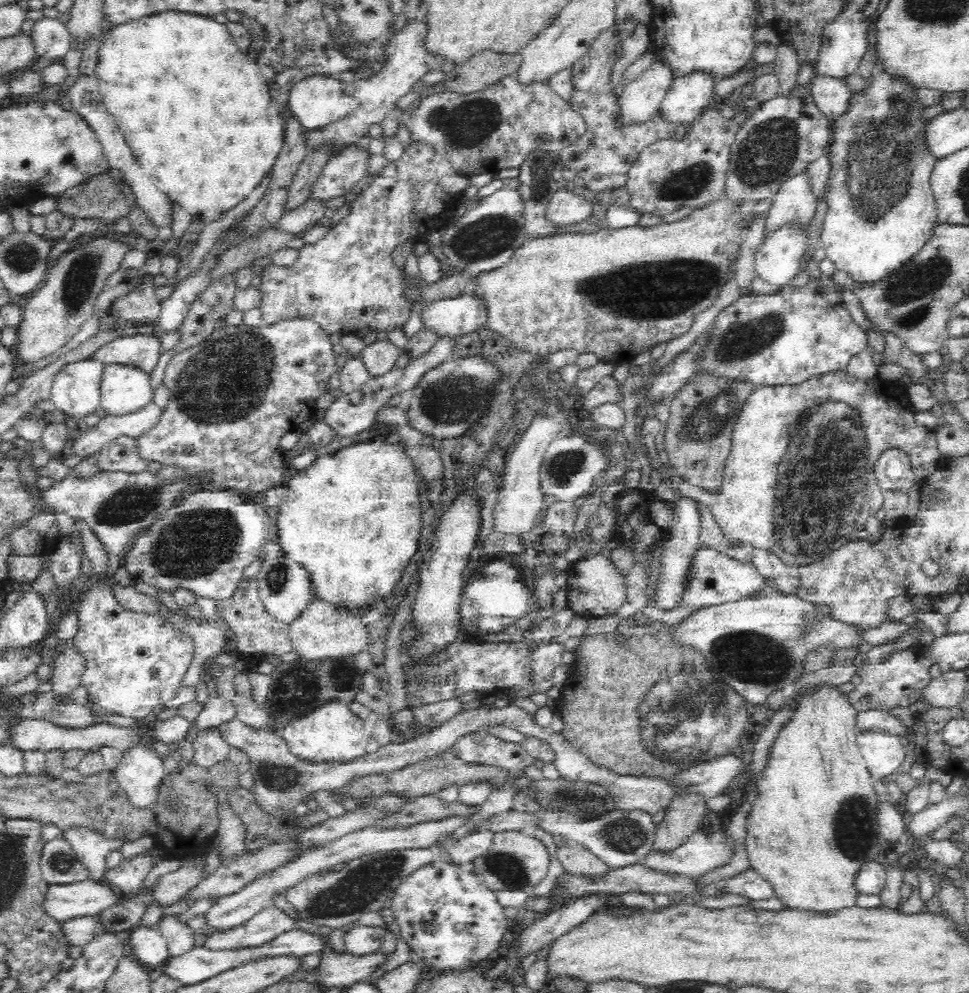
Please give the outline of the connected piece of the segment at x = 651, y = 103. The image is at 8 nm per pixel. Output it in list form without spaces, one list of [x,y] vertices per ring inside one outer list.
[[[655,58],[643,73],[623,88],[618,100],[622,121],[637,123],[649,119],[660,109],[674,79],[670,63]]]

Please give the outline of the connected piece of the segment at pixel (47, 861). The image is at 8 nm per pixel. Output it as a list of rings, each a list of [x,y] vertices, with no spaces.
[[[62,835],[44,842],[42,858],[38,858],[42,879],[48,885],[70,884],[88,880],[88,873],[84,865],[78,863],[75,856],[62,855]]]

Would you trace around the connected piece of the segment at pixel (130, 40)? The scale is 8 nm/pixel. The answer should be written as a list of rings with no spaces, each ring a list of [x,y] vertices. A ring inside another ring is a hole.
[[[173,10],[158,12],[158,14],[140,18],[138,21],[126,25],[110,28],[99,48],[99,59],[95,66],[94,76],[98,80],[98,90],[102,97],[102,104],[115,118],[119,131],[126,139],[144,175],[154,178],[158,190],[167,194],[167,197],[172,202],[176,202],[182,210],[186,210],[192,218],[191,222],[212,224],[224,212],[228,212],[238,202],[248,198],[248,194],[252,194],[252,190],[256,190],[264,182],[264,178],[270,172],[273,172],[272,168],[278,162],[278,156],[284,146],[284,126],[282,126],[282,118],[280,118],[280,112],[278,112],[277,102],[274,102],[270,94],[270,87],[261,74],[261,68],[254,61],[248,61],[249,56],[248,52],[242,52],[240,47],[234,44],[226,27],[214,21],[213,18],[179,13]]]

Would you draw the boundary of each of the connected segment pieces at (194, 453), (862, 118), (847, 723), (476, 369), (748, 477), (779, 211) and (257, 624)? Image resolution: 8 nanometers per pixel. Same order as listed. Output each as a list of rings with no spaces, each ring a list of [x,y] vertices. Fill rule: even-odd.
[[[296,317],[295,319],[282,319],[281,321],[270,323],[269,325],[261,324],[258,327],[246,326],[242,323],[239,326],[221,324],[201,343],[194,346],[186,347],[175,355],[172,355],[168,367],[165,371],[163,384],[170,389],[170,400],[164,410],[158,424],[148,433],[142,434],[136,438],[136,451],[138,456],[144,462],[158,462],[162,465],[171,465],[176,463],[190,471],[192,475],[201,475],[206,473],[212,481],[213,486],[219,486],[227,490],[233,489],[235,492],[264,492],[269,488],[274,488],[282,482],[282,470],[284,470],[285,457],[281,451],[282,438],[289,433],[297,432],[297,427],[304,420],[310,420],[317,416],[318,410],[316,403],[320,396],[328,394],[328,380],[334,376],[336,371],[336,360],[332,342],[329,334],[314,320],[308,317]]]
[[[883,71],[867,81],[868,87],[850,98],[848,112],[831,121],[834,140],[829,145],[828,158],[832,168],[827,180],[827,211],[820,238],[836,270],[844,272],[850,282],[857,284],[876,284],[892,276],[924,248],[938,226],[935,198],[929,183],[936,160],[923,144],[923,126],[927,121],[922,115],[925,108],[918,102],[916,89],[901,80],[893,80]]]
[[[822,686],[816,692],[802,696],[798,700],[798,708],[796,708],[794,718],[780,730],[776,743],[770,750],[766,770],[762,770],[761,782],[757,786],[757,798],[746,820],[745,850],[748,860],[752,864],[751,868],[758,874],[758,877],[766,880],[766,883],[772,887],[774,897],[780,900],[784,909],[826,914],[856,907],[856,898],[860,894],[855,885],[858,874],[865,864],[875,861],[882,853],[884,842],[880,839],[879,824],[875,813],[879,797],[875,793],[874,780],[871,778],[870,771],[859,753],[858,743],[855,741],[858,734],[855,727],[856,713],[857,710],[849,705],[847,695],[842,693],[838,686]]]
[[[460,356],[431,368],[418,380],[418,384],[405,395],[403,405],[410,426],[445,442],[446,439],[460,438],[472,428],[480,426],[484,417],[490,414],[492,400],[498,394],[498,384],[504,374],[498,364],[488,356]]]
[[[838,370],[836,372],[812,376],[812,378],[808,378],[806,382],[802,383],[782,383],[782,386],[767,386],[764,383],[764,386],[755,386],[753,392],[748,396],[746,402],[744,402],[738,420],[734,424],[734,431],[731,437],[731,452],[725,462],[720,494],[712,496],[706,490],[700,490],[700,488],[696,488],[693,484],[684,480],[680,481],[679,479],[674,480],[675,488],[679,496],[694,498],[701,503],[701,508],[710,510],[713,513],[715,522],[720,525],[722,532],[727,538],[731,540],[738,539],[738,541],[742,541],[743,544],[750,545],[754,549],[764,549],[773,552],[784,561],[786,567],[806,566],[810,563],[818,562],[822,558],[826,558],[833,550],[838,550],[844,544],[857,540],[856,535],[865,529],[868,518],[871,516],[876,517],[876,512],[883,510],[883,494],[875,475],[875,466],[880,458],[880,454],[888,450],[898,450],[907,454],[916,481],[920,483],[922,483],[926,476],[930,476],[936,470],[938,460],[942,457],[937,448],[937,434],[935,430],[928,429],[922,424],[917,424],[915,414],[916,412],[913,410],[912,404],[910,404],[908,393],[902,384],[898,381],[881,380],[879,376],[864,382],[858,378],[853,378],[847,370]],[[800,442],[802,442],[804,454],[800,452],[798,456],[790,456],[790,454],[797,454],[797,446],[800,446]]]
[[[804,169],[786,179],[778,192],[764,205],[767,213],[765,233],[777,229],[786,221],[800,221],[804,223],[804,229],[808,229],[808,222],[815,215],[816,204],[809,174]]]
[[[255,560],[252,564],[246,566],[234,594],[228,599],[216,602],[218,603],[218,616],[225,620],[228,628],[232,630],[234,638],[236,638],[236,653],[242,654],[244,652],[249,656],[263,658],[275,655],[281,658],[282,655],[292,652],[294,648],[291,648],[288,625],[273,620],[264,610],[257,583],[260,565],[261,563]]]

